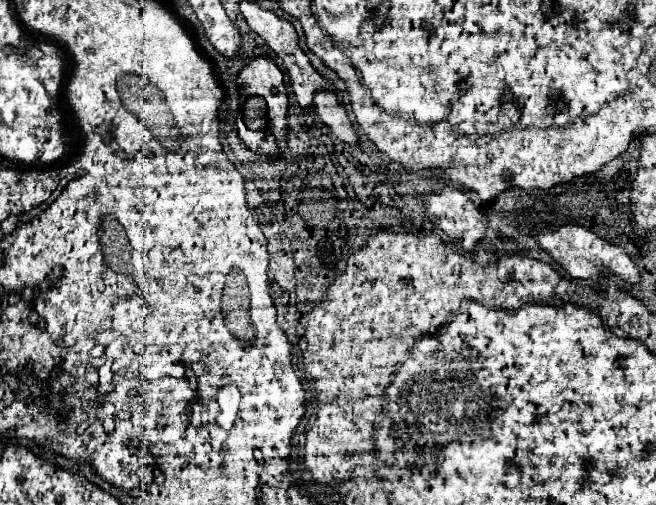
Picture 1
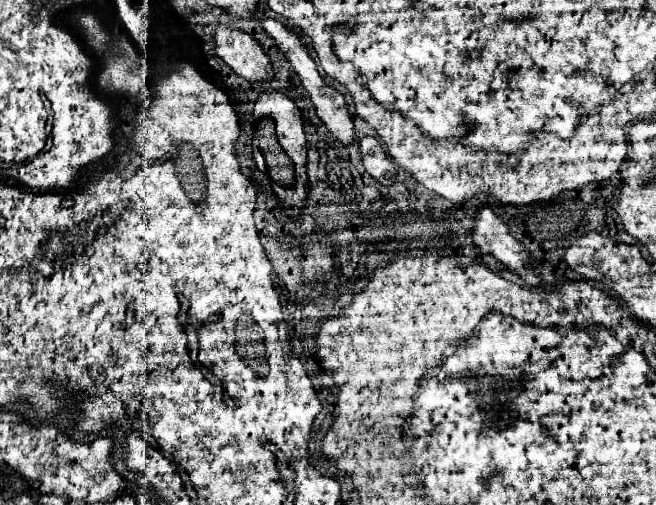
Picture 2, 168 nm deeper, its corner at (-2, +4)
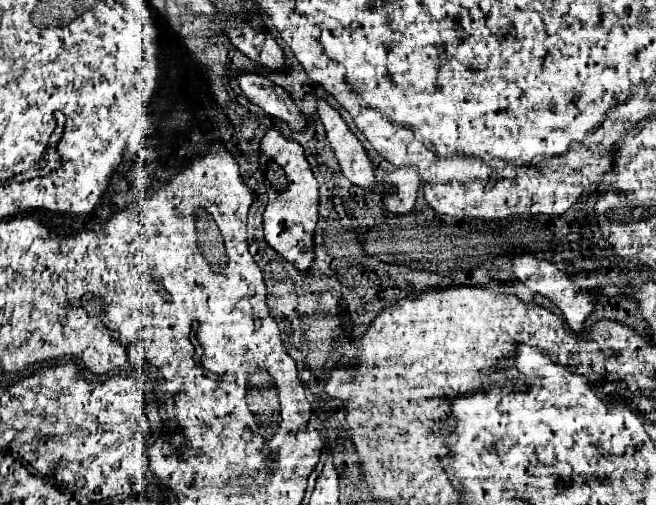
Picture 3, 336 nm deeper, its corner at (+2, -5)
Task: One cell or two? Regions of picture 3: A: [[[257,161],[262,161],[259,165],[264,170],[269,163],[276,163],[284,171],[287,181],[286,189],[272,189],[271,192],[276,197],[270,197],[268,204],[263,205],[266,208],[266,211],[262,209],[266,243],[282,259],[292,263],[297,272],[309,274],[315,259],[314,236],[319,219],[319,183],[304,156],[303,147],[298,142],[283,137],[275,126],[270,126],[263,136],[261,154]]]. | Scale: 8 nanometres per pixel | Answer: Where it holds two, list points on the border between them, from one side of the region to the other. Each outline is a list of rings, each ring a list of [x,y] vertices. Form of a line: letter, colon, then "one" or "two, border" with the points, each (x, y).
A: one

